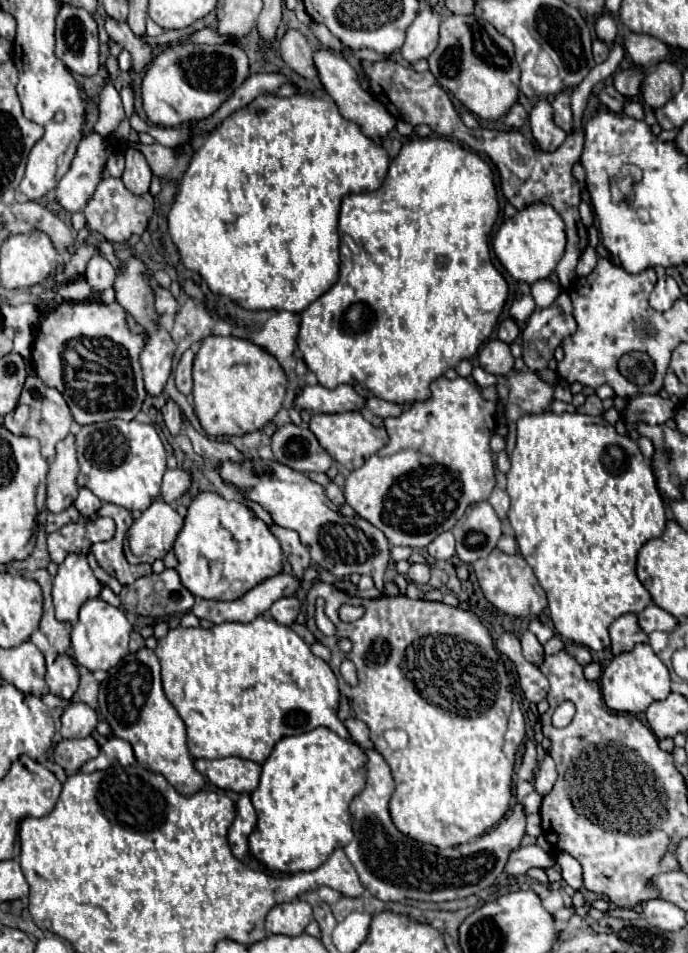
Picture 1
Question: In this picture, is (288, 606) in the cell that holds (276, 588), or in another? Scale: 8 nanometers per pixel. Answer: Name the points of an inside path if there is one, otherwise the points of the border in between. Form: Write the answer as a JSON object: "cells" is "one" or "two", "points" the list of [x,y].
{"cells":"two","points":[[268,615],[269,609],[271,608],[271,605],[275,603],[275,601],[278,601],[283,597],[297,595]]}

